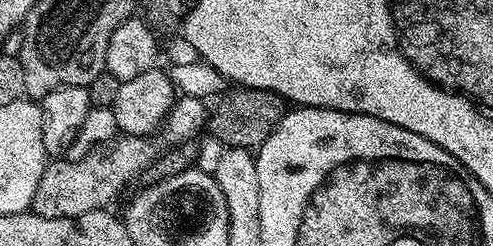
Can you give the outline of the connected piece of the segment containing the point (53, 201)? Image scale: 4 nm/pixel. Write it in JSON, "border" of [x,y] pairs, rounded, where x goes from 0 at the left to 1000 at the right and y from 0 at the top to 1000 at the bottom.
{"border":[[[239,549],[162,638],[103,650],[81,728],[81,760],[73,760],[69,825],[110,850],[116,882],[160,882],[197,850],[213,854],[318,646],[320,589],[312,565],[304,549]]]}

